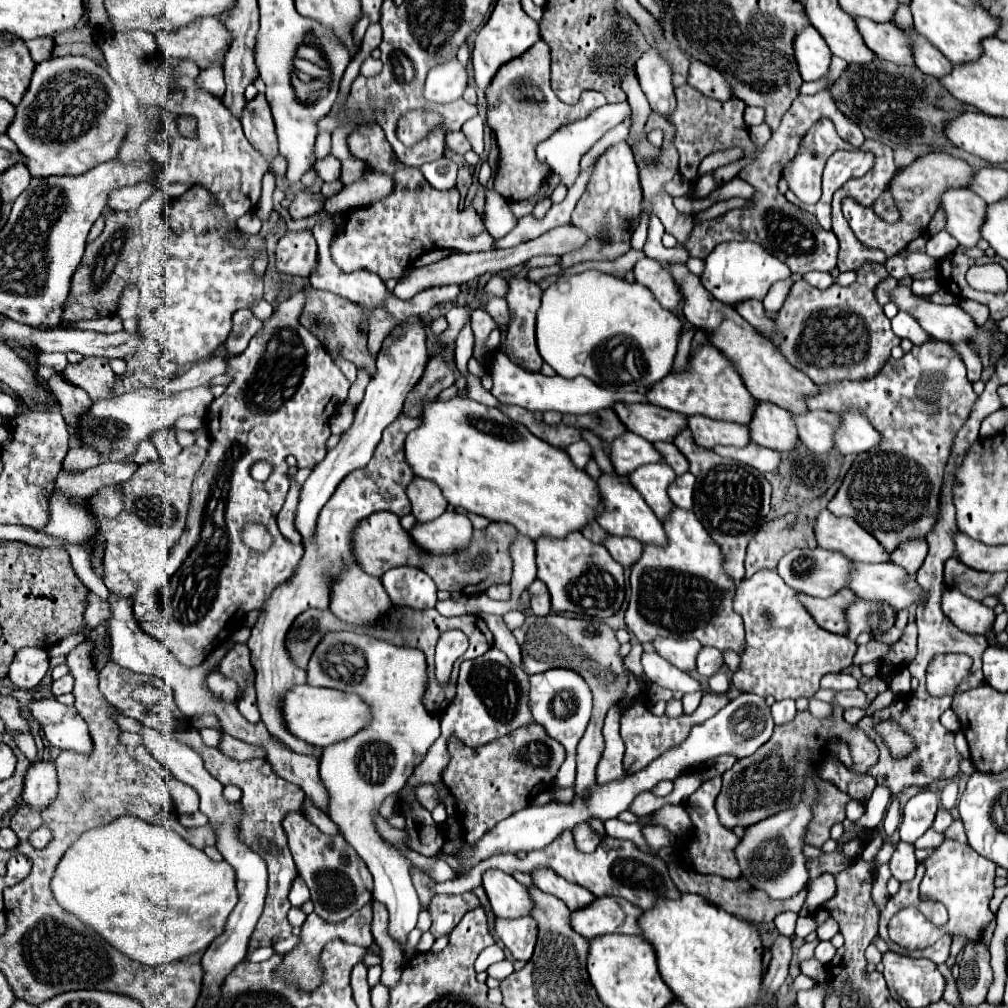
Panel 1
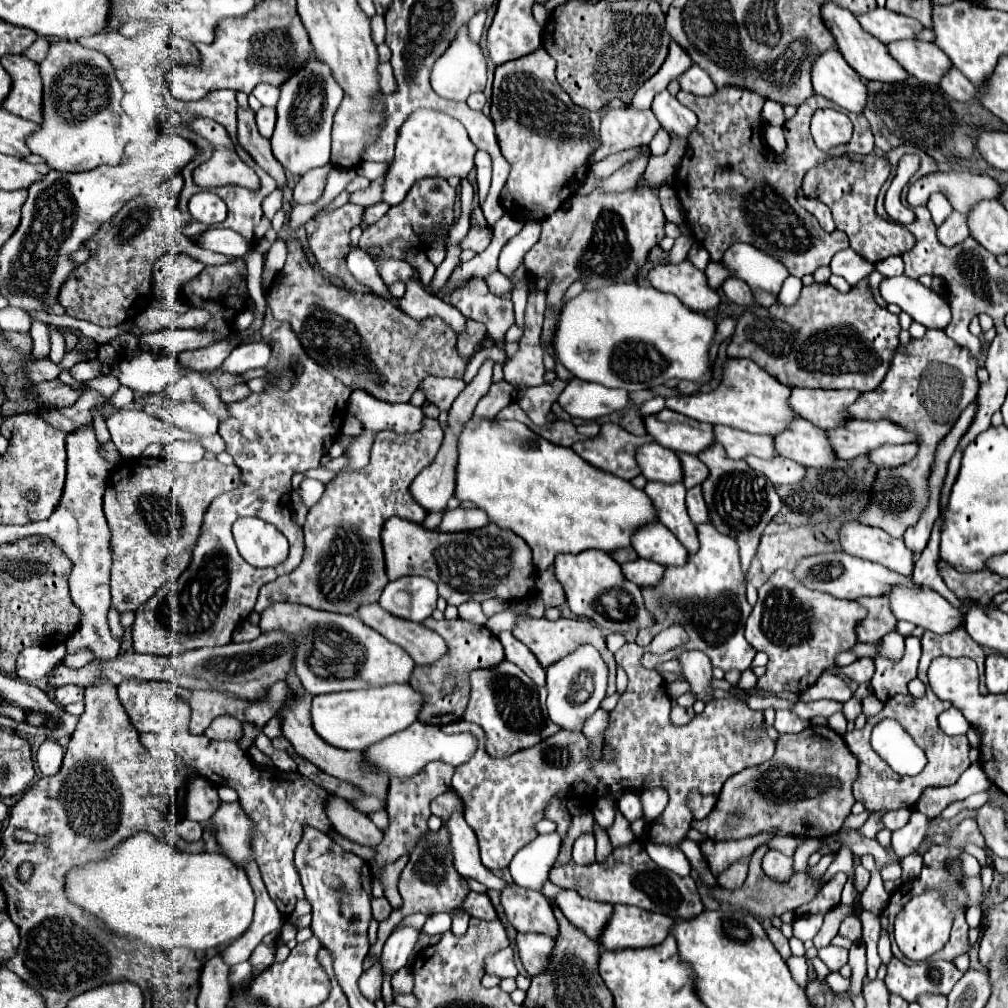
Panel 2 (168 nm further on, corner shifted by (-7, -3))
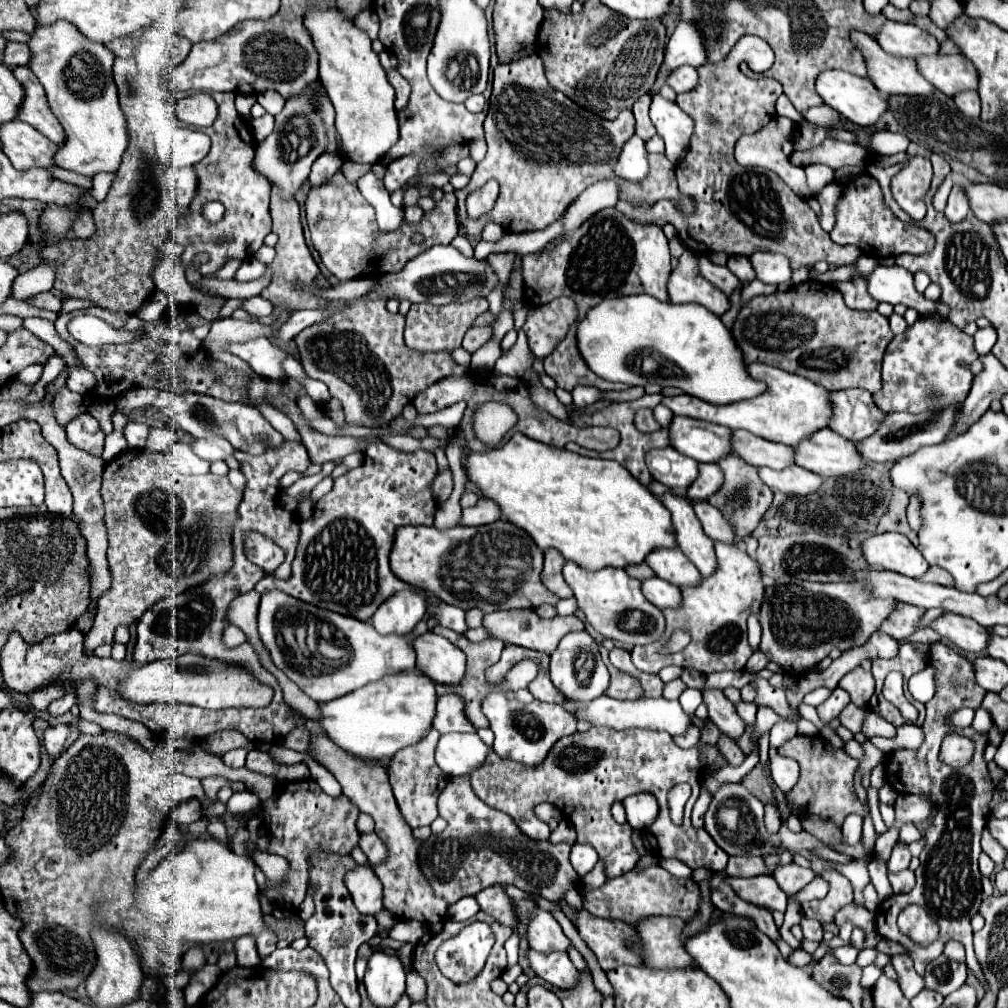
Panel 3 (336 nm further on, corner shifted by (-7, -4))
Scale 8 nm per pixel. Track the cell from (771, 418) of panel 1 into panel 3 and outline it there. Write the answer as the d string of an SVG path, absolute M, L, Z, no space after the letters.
M821 429L809 439L801 439L795 451L795 463L821 477L839 477L857 471L863 465L855 445L831 429Z

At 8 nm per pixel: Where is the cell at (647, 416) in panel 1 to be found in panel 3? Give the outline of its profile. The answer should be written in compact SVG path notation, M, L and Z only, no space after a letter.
M673 417L669 423L671 447L699 463L715 463L731 453L731 429L691 417Z

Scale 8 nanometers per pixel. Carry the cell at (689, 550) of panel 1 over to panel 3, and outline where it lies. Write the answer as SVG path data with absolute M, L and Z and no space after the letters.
M715 543L715 553L717 553L717 569L709 577L703 577L701 583L697 583L693 587L681 587L681 607L663 611L667 625L665 625L663 639L659 639L659 645L665 643L669 639L669 635L673 633L673 629L677 629L677 627L685 627L691 633L693 641L681 653L673 653L673 655L659 655L657 653L659 645L655 645L655 643L643 645L643 647L633 647L633 651L631 651L633 663L637 665L639 671L659 673L667 665L679 665L679 667L691 667L691 669L701 671L703 675L709 675L715 671L743 669L745 667L747 659L753 653L753 649L747 643L747 617L753 611L755 603L759 605L763 601L763 591L765 591L763 583L761 583L761 575L759 575L759 565L745 551L741 551L737 545Z

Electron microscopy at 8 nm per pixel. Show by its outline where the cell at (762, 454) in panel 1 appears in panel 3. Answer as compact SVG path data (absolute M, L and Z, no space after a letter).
M799 465L785 467L781 471L775 471L775 469L769 469L769 467L759 467L757 471L759 471L759 477L773 491L781 491L781 493L787 493L787 495L809 495L809 493L817 491L823 483L823 477L801 469Z

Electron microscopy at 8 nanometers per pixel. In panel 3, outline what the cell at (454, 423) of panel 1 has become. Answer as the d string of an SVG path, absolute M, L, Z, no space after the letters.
M515 433L501 447L471 453L465 461L465 471L469 481L481 491L481 497L495 501L501 509L501 517L529 533L543 553L547 549L557 549L565 559L585 569L595 571L607 565L625 567L643 563L645 555L655 547L673 547L677 543L669 511L665 511L663 503L617 461L583 457Z

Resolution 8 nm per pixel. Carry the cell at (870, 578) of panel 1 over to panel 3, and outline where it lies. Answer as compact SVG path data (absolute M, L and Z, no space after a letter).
M943 613L931 621L931 629L939 633L945 641L957 645L967 653L981 653L987 647L989 631L977 625L973 619L957 615L957 613Z

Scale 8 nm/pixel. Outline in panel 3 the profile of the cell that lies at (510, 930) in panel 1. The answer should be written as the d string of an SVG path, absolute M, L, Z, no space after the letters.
M527 949L527 959L535 975L555 987L569 989L573 987L573 983L577 983L577 969L571 963L567 951L539 953L533 949Z

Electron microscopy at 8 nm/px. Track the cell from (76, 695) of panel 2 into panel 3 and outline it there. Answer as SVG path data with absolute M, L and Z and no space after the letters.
M67 693L67 695L55 699L55 701L49 705L49 713L51 713L51 715L63 715L63 713L67 713L75 703L77 703L77 695L75 695L75 693Z

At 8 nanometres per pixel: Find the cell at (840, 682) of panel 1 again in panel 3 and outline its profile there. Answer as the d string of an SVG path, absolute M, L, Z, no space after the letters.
M817 687L815 691L809 691L809 693L803 697L803 701L805 701L807 705L817 707L817 705L821 705L829 695L831 695L831 689L827 689L827 687Z

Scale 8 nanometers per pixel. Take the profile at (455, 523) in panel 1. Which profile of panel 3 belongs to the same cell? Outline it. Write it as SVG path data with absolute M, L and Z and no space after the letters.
M479 499L475 507L463 509L463 513L461 513L461 525L465 525L465 527L469 527L469 525L487 525L487 523L497 521L499 517L501 517L499 507L493 501Z

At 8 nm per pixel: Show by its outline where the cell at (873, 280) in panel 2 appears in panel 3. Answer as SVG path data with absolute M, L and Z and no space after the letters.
M855 279L855 281L845 281L845 283L837 283L835 285L843 297L847 307L851 309L865 309L865 311L875 311L877 309L877 301L869 295L869 291L865 291L865 279Z

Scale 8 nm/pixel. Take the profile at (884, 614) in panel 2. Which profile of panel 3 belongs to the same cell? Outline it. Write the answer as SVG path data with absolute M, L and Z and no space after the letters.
M899 603L899 605L889 613L889 619L885 619L885 623L881 623L879 631L891 635L891 637L897 639L897 641L905 641L905 639L915 631L915 623L921 619L923 613L925 613L925 609Z

